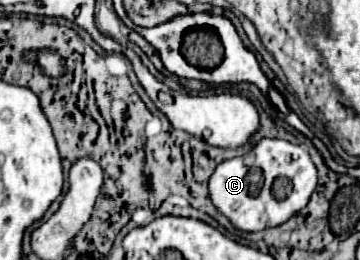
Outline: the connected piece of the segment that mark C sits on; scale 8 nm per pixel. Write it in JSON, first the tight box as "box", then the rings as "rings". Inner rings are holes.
{"box":[210,139,316,231],"rings":[[[260,139],[246,155],[222,161],[210,177],[212,203],[242,231],[260,231],[280,225],[298,213],[316,189],[316,167],[300,145],[284,139]],[[276,177],[288,177],[292,181],[292,193],[286,199],[272,197],[272,181]]]}

